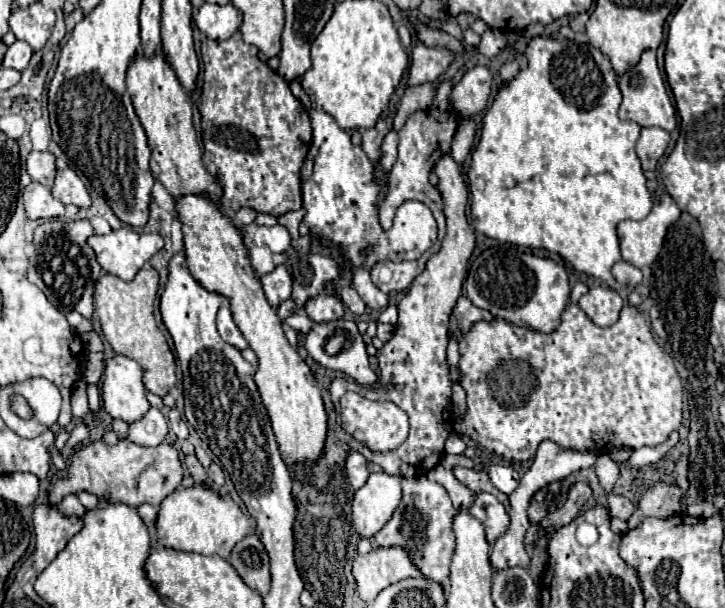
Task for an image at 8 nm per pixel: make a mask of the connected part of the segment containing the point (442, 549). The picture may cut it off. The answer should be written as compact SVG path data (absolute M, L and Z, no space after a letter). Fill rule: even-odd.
M426 476L406 478L402 482L402 492L404 494L396 512L386 522L386 526L374 536L374 540L378 542L380 548L390 548L390 546L404 548L408 556L412 556L412 562L416 564L416 568L428 580L434 580L444 588L448 588L448 580L450 580L448 568L450 568L450 560L456 546L452 520L458 510L452 506L446 488L442 484L430 482Z

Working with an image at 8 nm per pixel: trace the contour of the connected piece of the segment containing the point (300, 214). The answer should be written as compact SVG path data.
M304 207L297 211L290 211L282 216L278 217L278 223L286 227L291 237L299 237L299 225L302 222L306 210Z

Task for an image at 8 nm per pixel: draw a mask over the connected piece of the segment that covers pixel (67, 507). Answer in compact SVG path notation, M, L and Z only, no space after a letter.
M68 494L60 504L58 504L58 510L62 512L62 514L66 514L66 516L70 516L70 514L74 514L74 516L84 516L84 512L86 512L86 508L80 504L80 500L78 500L78 496L76 494Z

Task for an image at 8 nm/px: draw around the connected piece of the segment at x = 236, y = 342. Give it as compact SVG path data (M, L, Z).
M222 300L220 310L218 310L218 332L220 332L224 342L232 344L238 350L244 350L248 346L246 340L242 340L242 334L240 334L240 330L236 328L236 324L232 320L232 314L230 314L230 308L228 308L228 300Z

